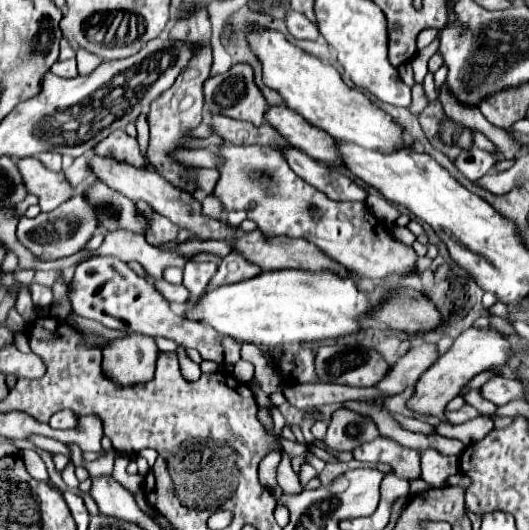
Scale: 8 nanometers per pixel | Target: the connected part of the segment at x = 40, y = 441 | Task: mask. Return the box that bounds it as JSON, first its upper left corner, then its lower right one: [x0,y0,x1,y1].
[27,435,69,457]

